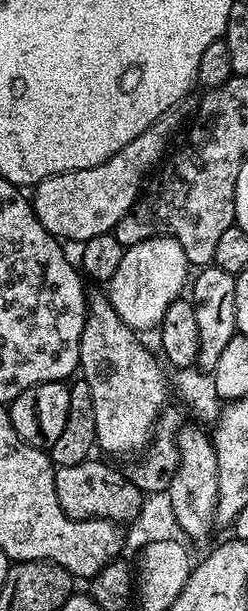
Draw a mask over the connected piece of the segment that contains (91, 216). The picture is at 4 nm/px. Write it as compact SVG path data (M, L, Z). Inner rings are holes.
M175 112L161 115L152 126L145 128L145 132L141 132L141 136L137 136L137 140L129 140L121 152L93 168L70 170L41 180L34 187L29 201L44 231L76 244L88 242L93 236L112 233L116 224L133 208L149 175L164 161L176 137L177 115Z

